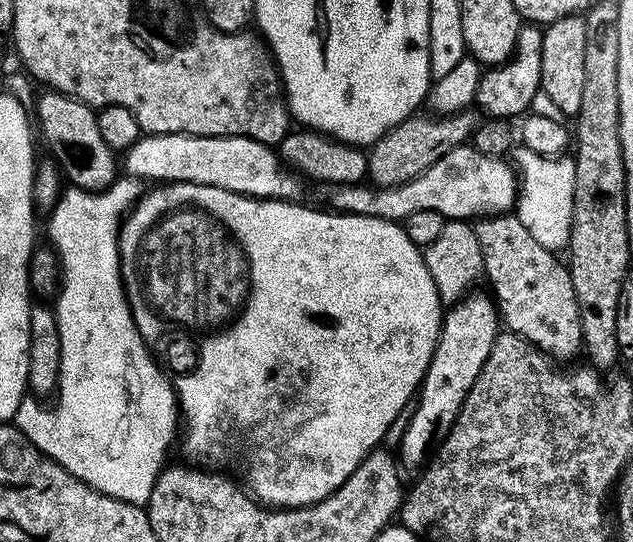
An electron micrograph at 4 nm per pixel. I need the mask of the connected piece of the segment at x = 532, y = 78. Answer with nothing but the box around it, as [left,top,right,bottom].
[474,25,543,120]

